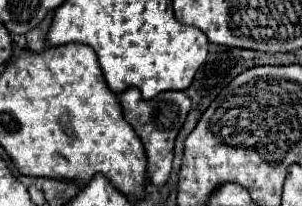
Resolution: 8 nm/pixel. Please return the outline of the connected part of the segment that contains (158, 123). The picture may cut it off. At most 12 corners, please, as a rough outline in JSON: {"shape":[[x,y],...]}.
{"shape":[[183,91],[145,101],[117,95],[147,155],[147,179],[165,185],[175,137],[191,109]]}

